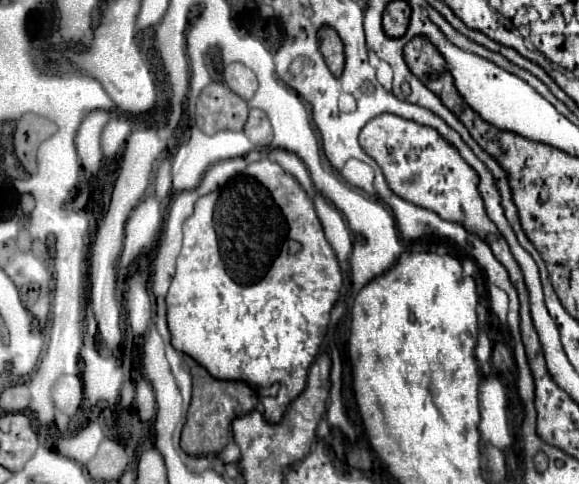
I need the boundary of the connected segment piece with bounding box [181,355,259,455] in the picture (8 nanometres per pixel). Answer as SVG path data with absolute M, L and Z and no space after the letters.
M185 355L185 363L189 365L191 375L193 375L193 399L191 399L191 407L189 407L189 413L187 413L183 433L181 433L181 447L189 455L219 453L231 437L231 433L229 433L231 421L239 415L253 411L255 405L259 403L259 397L243 381L221 381L221 379L211 377L209 371L205 367L201 367L189 355Z

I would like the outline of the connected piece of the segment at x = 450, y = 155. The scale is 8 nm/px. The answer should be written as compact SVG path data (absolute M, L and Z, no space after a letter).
M385 113L385 115L379 115L379 117L371 119L361 129L359 143L377 161L377 165L381 167L389 187L393 187L393 191L397 191L397 195L401 195L403 199L409 199L411 203L417 203L419 207L435 211L443 219L457 221L457 223L465 225L465 229L469 233L477 233L477 235L481 235L481 239L485 239L489 243L493 255L509 271L509 279L511 279L511 283L515 285L515 289L519 293L519 301L521 301L521 337L523 337L523 345L525 345L525 351L527 351L527 359L533 361L537 357L539 349L541 349L541 343L539 343L539 335L537 335L537 331L533 327L533 321L531 321L529 297L527 297L527 287L525 287L525 281L523 281L523 273L521 273L515 257L511 255L507 241L497 231L495 223L487 217L483 197L479 193L479 175L477 175L477 171L473 167L469 167L469 163L465 163L465 159L461 159L459 151L449 141L445 141L433 127L403 119L399 115Z

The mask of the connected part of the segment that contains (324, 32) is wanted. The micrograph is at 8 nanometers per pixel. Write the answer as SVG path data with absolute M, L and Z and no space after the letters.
M323 25L319 29L319 51L323 53L325 63L331 69L331 73L335 77L339 77L343 73L343 67L345 67L345 49L343 49L341 37L329 25Z

